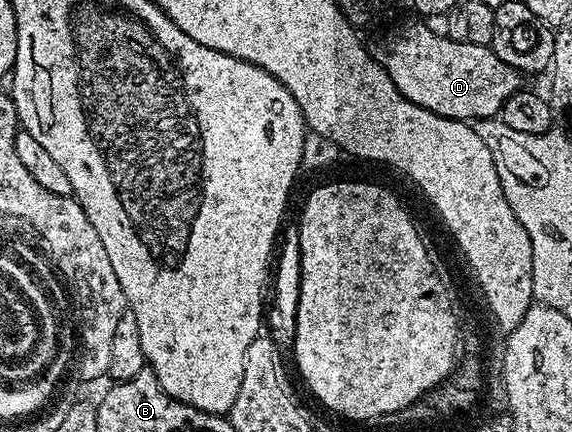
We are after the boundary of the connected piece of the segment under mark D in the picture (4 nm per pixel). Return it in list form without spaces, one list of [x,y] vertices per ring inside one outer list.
[[[423,21],[409,23],[406,27],[397,27],[394,31],[387,32],[385,39],[372,44],[371,54],[377,62],[385,66],[385,72],[389,74],[391,81],[395,81],[395,89],[399,89],[399,93],[403,93],[407,101],[448,119],[492,119],[500,112],[503,101],[507,101],[507,97],[523,87],[522,76],[511,65],[507,65],[507,61],[499,61],[492,47],[440,39],[431,33],[431,29],[427,29]]]

